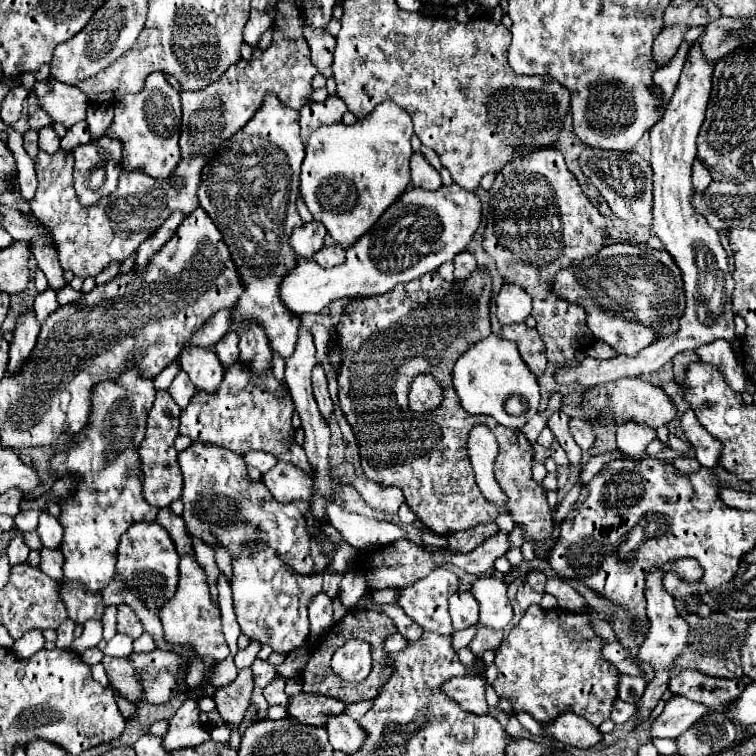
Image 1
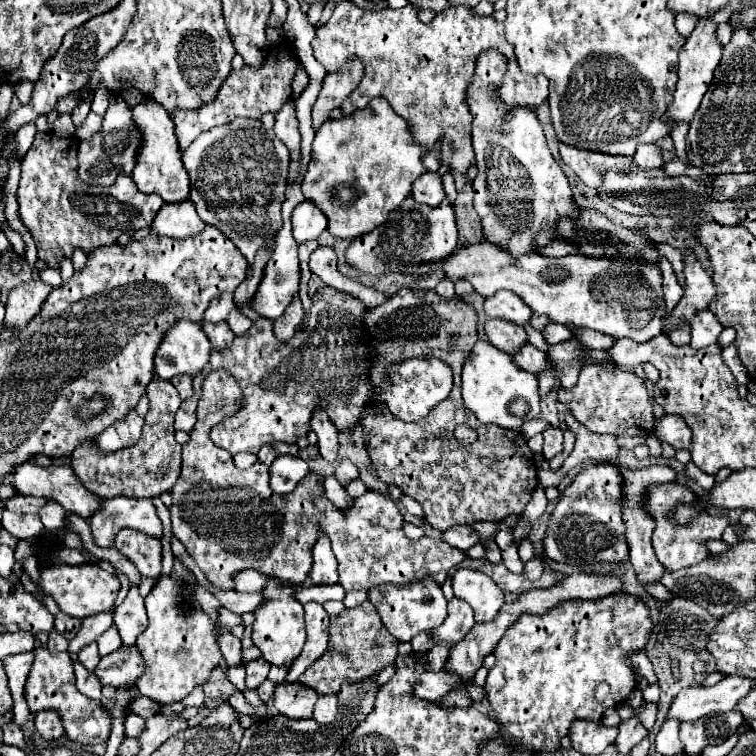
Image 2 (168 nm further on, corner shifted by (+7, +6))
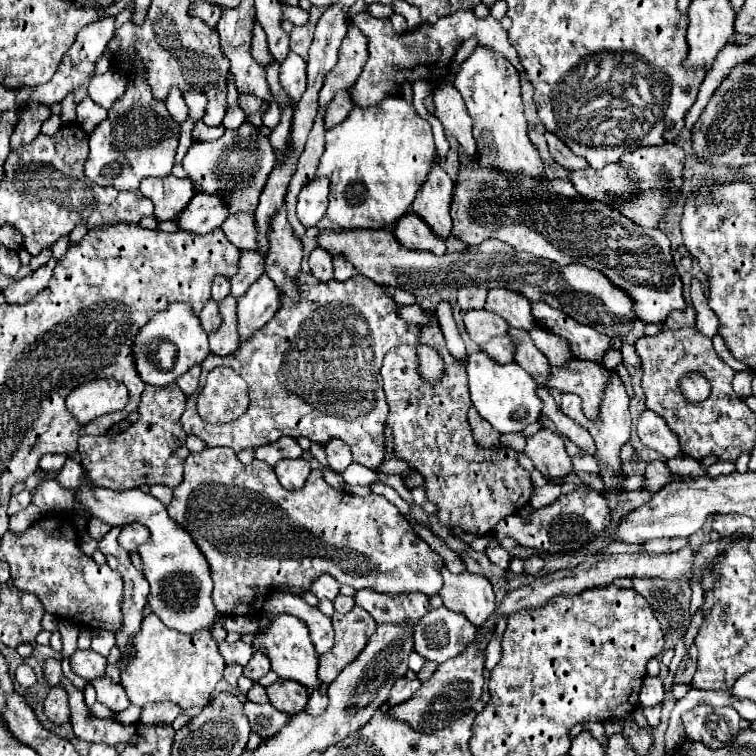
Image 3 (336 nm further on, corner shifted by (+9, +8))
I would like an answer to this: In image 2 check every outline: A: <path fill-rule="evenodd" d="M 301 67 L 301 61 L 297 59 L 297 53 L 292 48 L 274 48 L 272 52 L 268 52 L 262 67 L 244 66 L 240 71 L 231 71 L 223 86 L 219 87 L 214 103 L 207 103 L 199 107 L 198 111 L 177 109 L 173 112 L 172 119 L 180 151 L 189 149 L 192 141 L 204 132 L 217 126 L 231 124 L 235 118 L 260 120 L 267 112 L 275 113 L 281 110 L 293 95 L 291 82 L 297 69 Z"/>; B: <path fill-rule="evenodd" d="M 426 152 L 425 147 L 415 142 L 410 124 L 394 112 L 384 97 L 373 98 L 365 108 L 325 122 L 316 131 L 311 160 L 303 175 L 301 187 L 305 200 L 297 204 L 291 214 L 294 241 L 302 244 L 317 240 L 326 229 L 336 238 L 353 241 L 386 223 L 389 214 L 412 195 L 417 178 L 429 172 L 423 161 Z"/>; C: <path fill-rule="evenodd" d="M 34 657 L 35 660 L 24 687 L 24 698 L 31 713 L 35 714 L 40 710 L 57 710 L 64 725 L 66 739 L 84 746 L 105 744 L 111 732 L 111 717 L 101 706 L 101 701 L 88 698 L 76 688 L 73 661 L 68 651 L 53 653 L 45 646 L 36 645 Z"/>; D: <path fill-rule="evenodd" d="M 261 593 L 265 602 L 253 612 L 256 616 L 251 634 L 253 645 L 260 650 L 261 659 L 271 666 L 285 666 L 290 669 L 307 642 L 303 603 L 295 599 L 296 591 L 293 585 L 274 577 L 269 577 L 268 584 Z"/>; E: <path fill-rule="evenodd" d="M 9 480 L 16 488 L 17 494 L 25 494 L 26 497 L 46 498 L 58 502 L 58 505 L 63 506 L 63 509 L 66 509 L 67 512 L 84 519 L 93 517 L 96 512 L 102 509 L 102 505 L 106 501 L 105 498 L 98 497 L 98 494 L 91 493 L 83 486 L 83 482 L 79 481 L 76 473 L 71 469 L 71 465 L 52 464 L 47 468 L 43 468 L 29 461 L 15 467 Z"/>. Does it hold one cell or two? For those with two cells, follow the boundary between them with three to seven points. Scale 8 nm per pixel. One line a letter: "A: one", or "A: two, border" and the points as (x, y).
A: one
B: two, border (305, 199), (309, 199), (324, 214), (327, 228)
C: one
D: one
E: one

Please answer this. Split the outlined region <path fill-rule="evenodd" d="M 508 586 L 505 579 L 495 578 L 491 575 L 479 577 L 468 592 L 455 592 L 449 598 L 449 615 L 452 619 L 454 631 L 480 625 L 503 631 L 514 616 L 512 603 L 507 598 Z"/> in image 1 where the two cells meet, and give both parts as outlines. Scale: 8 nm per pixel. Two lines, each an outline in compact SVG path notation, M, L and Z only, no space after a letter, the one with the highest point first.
M491 575L479 577L474 581L470 592L480 607L478 625L503 631L510 624L514 610L507 598L507 589L505 579Z
M455 592L449 598L449 615L454 631L478 625L480 607L471 592Z

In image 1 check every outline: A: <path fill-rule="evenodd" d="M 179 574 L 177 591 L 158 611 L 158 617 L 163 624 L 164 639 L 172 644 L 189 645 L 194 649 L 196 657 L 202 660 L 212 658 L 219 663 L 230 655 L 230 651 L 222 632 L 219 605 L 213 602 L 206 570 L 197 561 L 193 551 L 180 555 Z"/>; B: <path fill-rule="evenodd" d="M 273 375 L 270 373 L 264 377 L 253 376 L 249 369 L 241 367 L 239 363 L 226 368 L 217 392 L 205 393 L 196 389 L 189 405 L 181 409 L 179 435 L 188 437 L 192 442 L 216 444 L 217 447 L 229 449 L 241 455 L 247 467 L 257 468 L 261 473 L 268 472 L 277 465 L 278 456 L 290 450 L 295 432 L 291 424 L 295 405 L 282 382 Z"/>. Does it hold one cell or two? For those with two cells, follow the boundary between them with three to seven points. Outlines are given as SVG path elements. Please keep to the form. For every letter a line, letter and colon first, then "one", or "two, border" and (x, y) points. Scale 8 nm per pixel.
A: one
B: two, border (241, 455), (247, 451), (261, 450), (277, 457)

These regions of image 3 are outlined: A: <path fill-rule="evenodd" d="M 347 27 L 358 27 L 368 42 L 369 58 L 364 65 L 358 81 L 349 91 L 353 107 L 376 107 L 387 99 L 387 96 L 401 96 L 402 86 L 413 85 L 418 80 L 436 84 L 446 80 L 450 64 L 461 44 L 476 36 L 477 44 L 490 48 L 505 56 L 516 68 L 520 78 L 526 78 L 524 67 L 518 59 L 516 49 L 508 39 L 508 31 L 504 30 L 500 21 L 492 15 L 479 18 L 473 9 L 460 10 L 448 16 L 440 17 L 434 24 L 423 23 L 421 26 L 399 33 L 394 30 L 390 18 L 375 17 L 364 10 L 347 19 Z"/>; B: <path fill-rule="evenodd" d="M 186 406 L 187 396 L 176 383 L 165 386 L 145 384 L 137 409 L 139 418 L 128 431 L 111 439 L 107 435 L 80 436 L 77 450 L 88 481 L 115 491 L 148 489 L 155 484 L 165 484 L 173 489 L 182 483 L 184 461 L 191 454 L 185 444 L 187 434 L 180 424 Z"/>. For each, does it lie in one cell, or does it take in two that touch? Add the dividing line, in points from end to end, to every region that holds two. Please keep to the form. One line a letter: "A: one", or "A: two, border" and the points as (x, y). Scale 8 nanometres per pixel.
A: one
B: one

